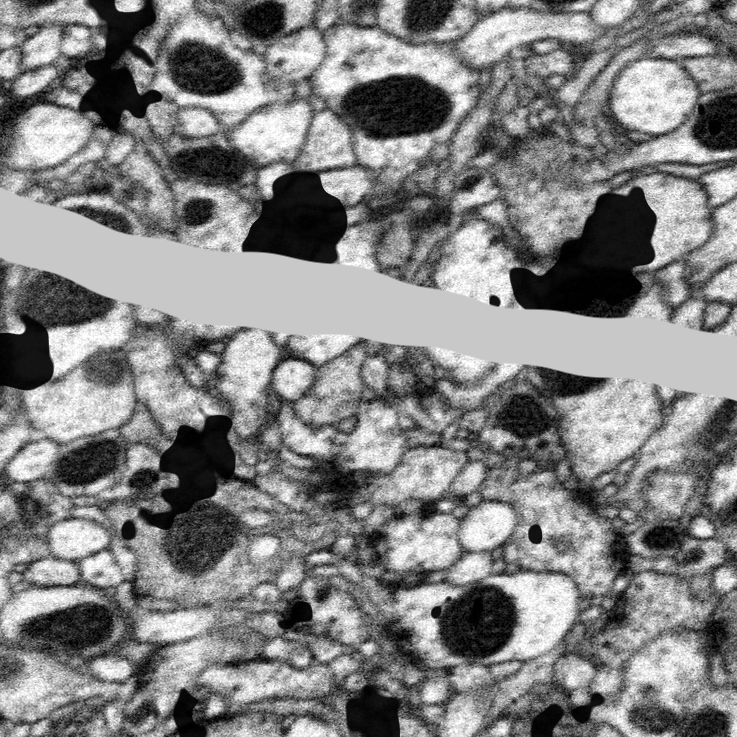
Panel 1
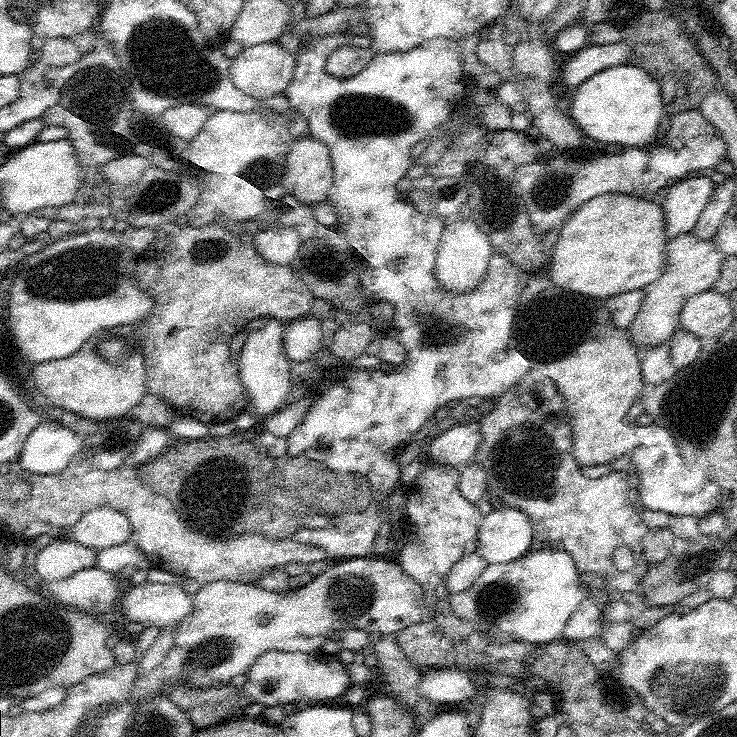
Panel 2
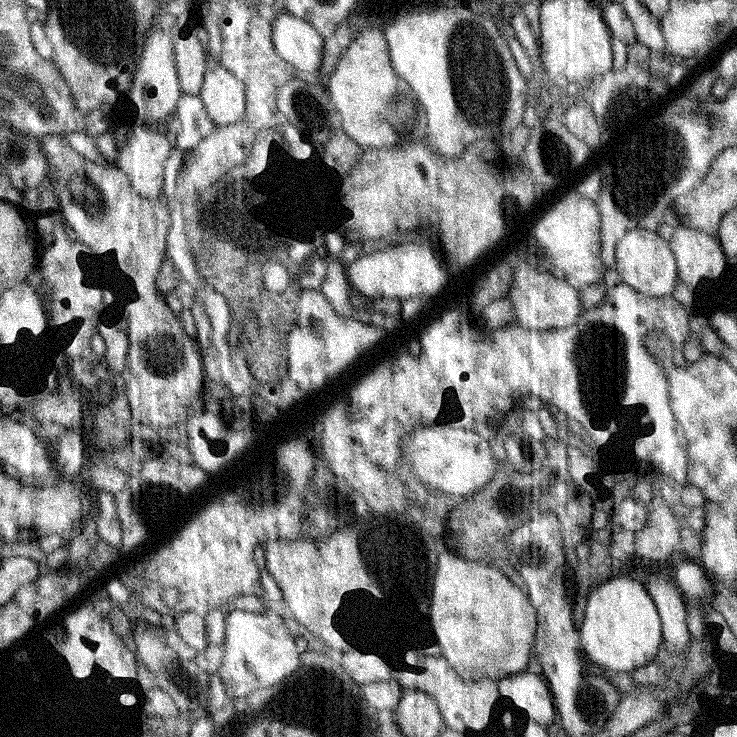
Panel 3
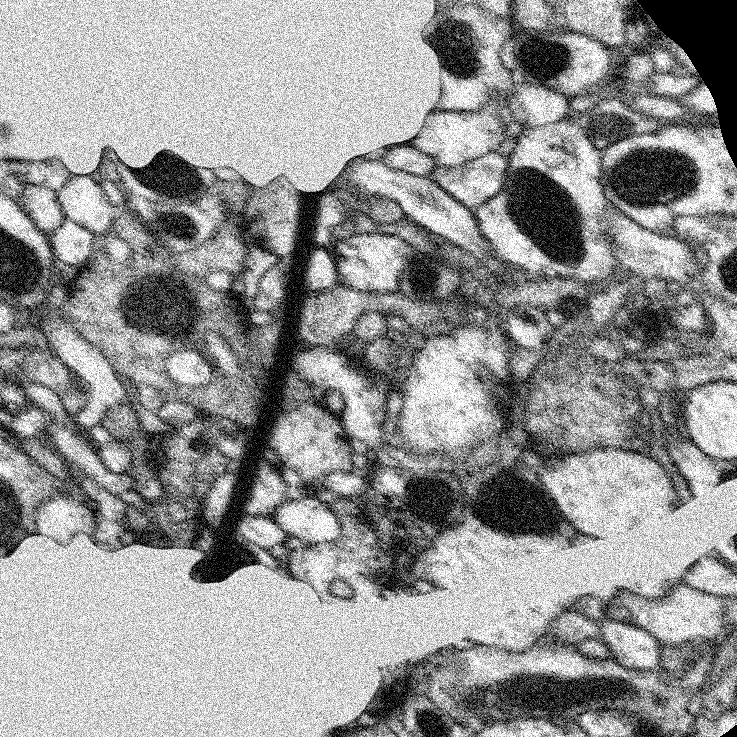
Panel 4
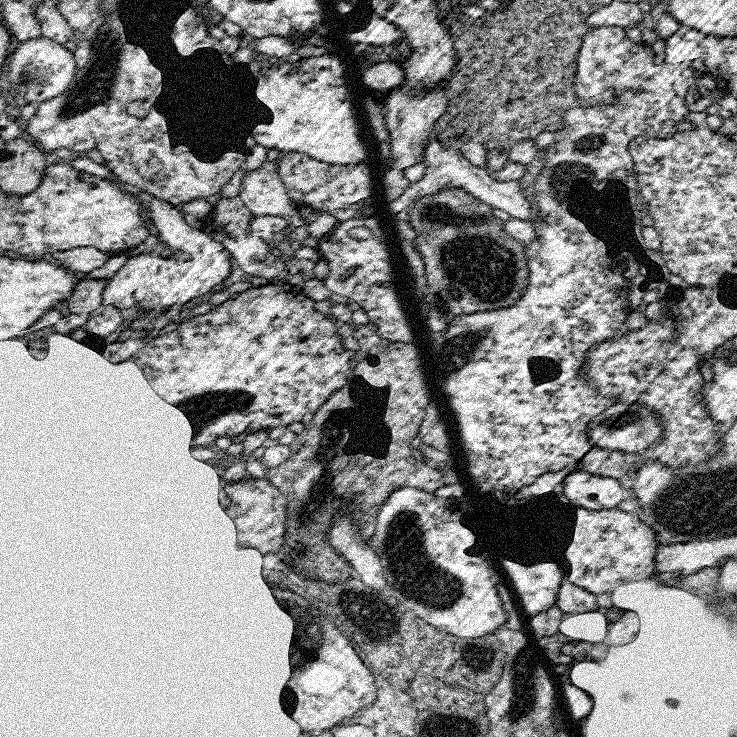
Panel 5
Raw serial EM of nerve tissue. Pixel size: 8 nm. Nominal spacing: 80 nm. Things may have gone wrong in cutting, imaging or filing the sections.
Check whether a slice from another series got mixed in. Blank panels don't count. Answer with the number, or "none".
5

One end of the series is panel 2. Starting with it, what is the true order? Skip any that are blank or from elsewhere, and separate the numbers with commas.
2, 3, 1, 4

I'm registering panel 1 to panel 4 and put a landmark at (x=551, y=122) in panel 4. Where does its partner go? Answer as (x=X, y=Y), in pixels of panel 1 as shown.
(x=322, y=52)

